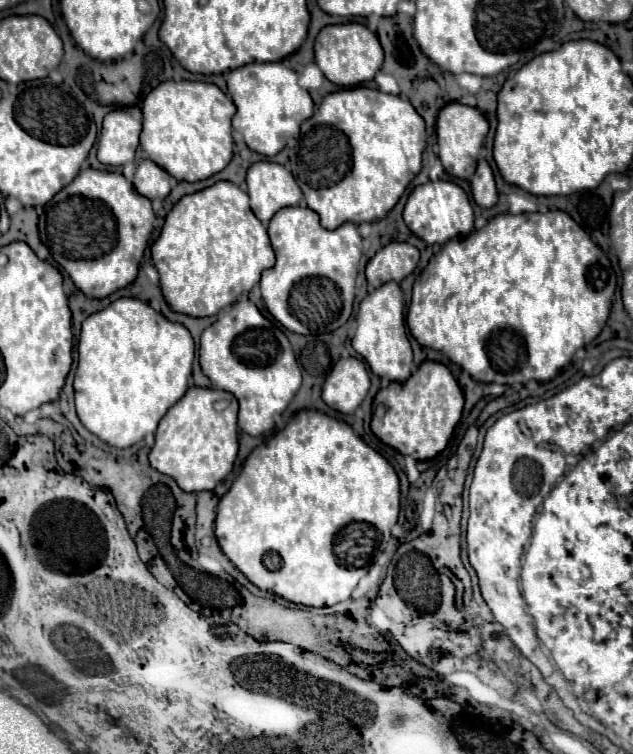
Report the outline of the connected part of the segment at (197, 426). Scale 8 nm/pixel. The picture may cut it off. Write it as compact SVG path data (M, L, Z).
M193 386L159 422L149 462L155 470L175 478L185 492L213 490L233 470L239 448L237 440L239 430L235 396L217 388Z

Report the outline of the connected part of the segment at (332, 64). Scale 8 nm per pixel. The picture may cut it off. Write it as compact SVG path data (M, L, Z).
M347 22L325 26L315 40L315 62L321 72L339 86L357 86L375 76L383 64L383 48L377 36L363 24Z

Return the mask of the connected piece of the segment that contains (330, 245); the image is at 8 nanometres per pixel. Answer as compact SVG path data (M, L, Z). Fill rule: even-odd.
M291 206L281 208L269 222L269 238L277 256L273 268L267 268L261 274L261 294L267 304L267 310L273 314L283 328L297 332L297 334L325 334L333 332L347 322L353 310L355 298L355 278L357 278L357 264L363 256L363 240L353 222L345 222L341 228L327 230L319 224L317 212L307 206Z

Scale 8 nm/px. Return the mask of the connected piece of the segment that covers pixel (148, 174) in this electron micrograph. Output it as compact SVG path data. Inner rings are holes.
M143 160L135 172L133 184L137 192L147 196L149 200L165 198L171 190L171 176L151 160Z

